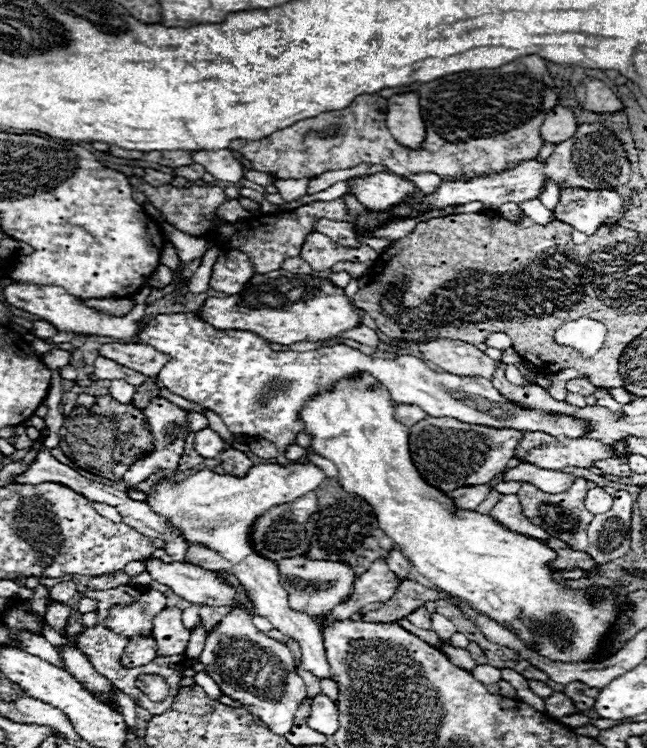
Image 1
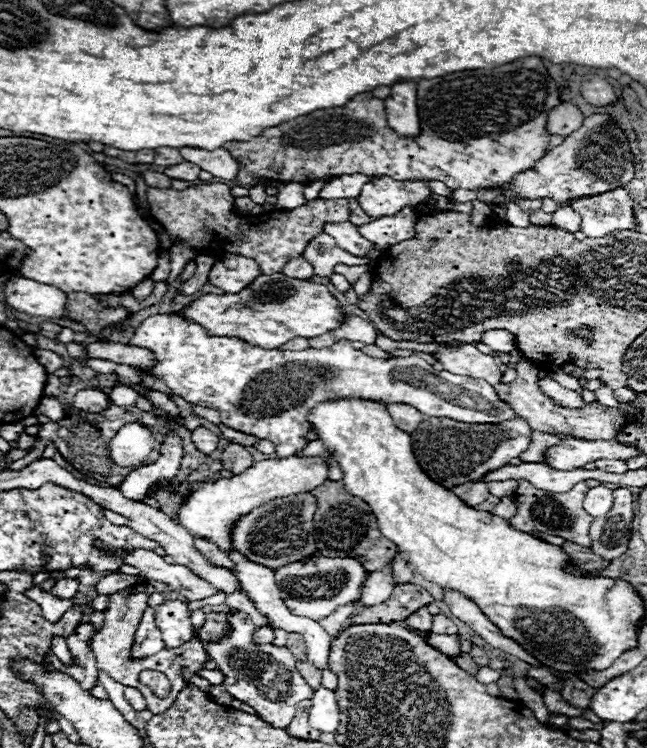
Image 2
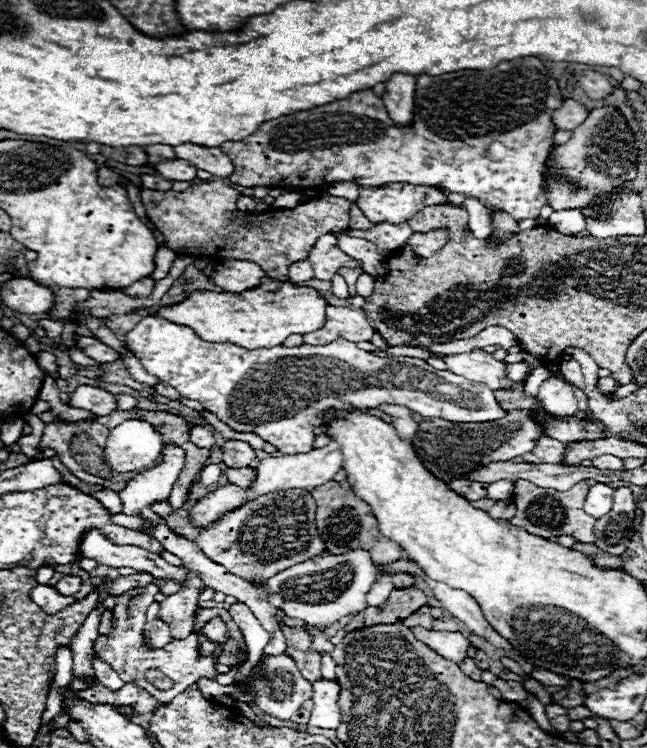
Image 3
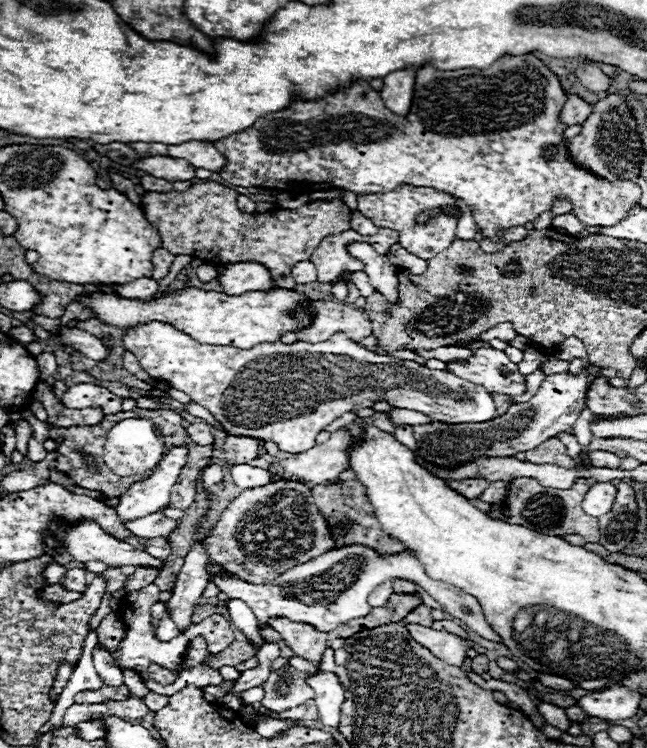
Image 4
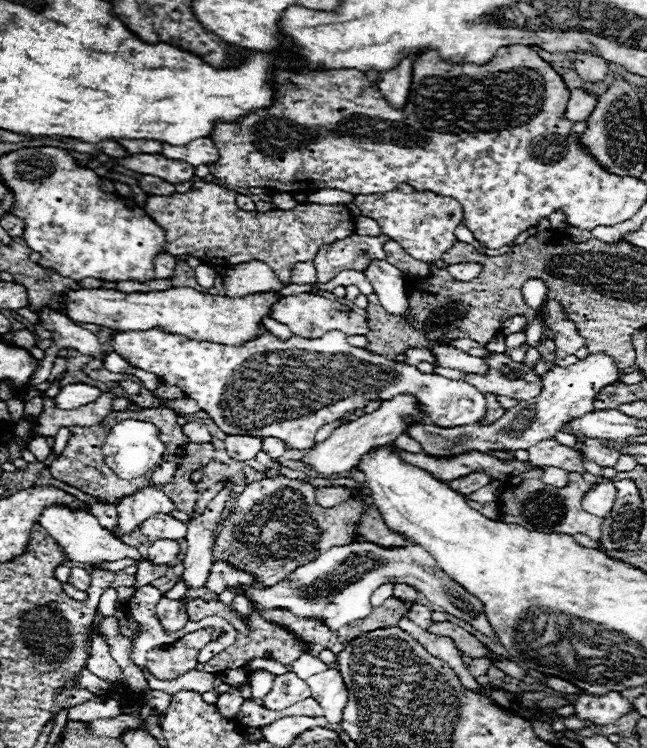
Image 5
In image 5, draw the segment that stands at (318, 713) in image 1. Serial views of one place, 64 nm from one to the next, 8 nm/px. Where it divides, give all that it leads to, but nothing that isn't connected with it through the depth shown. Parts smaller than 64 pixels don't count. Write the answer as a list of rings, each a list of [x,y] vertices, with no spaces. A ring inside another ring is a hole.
[[[330,668],[322,674],[310,676],[308,686],[312,690],[312,698],[322,706],[324,718],[330,724],[338,724],[342,720],[342,708],[348,702],[348,690],[346,684],[342,682],[342,676],[336,668]]]

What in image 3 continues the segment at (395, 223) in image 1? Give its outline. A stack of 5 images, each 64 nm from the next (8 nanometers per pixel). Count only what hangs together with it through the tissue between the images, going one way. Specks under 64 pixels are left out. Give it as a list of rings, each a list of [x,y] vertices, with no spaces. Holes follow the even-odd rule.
[[[380,222],[380,224],[374,224],[370,230],[352,230],[352,234],[374,242],[380,254],[386,256],[392,250],[400,248],[412,236],[412,228],[408,222],[402,222],[402,224]]]

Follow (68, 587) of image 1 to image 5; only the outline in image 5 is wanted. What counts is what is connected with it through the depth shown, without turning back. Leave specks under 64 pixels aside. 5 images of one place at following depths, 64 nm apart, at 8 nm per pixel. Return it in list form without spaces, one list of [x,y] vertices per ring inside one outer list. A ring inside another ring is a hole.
[[[72,568],[68,584],[72,584],[78,590],[88,590],[88,586],[90,586],[90,572],[84,570],[84,568]]]

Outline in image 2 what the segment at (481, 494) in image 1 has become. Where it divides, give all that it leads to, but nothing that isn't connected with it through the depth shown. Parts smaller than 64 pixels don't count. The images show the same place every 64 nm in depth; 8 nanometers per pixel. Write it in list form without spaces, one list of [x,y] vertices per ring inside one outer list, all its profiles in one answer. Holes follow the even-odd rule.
[[[466,482],[466,484],[460,484],[460,486],[452,488],[452,492],[472,508],[482,504],[490,496],[488,486],[484,482]]]

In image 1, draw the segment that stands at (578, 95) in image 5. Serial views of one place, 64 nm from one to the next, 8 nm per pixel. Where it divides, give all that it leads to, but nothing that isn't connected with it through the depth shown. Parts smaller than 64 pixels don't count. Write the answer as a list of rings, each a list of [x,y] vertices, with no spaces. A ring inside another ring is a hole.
[[[556,106],[554,110],[548,112],[544,124],[540,126],[540,136],[544,138],[544,142],[560,144],[560,142],[572,138],[576,128],[578,128],[578,124],[574,120],[574,114],[564,106]]]

